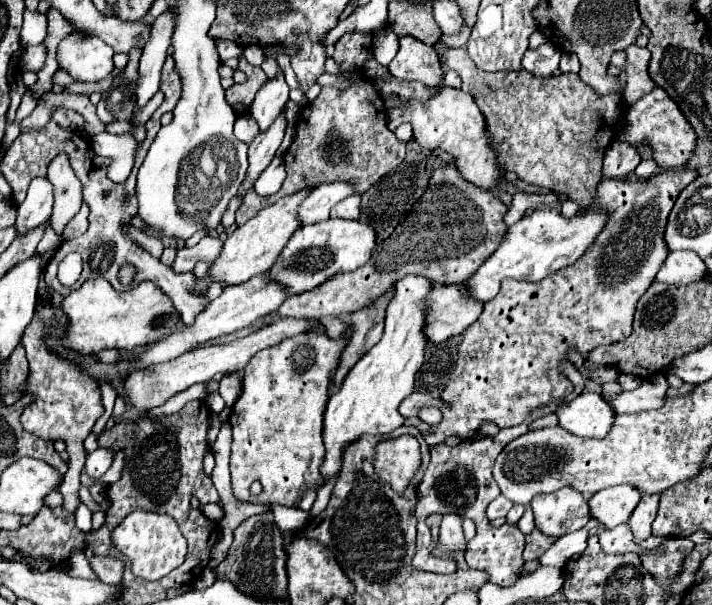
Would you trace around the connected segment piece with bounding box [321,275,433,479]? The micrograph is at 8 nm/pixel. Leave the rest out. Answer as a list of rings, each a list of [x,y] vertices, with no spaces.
[[[405,275],[395,285],[395,297],[387,307],[385,331],[377,345],[373,345],[347,373],[341,389],[329,397],[325,411],[323,441],[327,455],[323,461],[323,475],[332,478],[341,471],[341,451],[347,443],[359,439],[363,433],[389,435],[395,427],[405,423],[399,413],[399,405],[415,391],[415,375],[425,361],[425,319],[427,297],[433,291],[433,283],[423,275]]]

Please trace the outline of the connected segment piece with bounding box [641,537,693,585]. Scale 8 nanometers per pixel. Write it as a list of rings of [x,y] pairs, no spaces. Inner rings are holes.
[[[665,537],[665,541],[661,541],[661,545],[655,551],[645,553],[641,561],[649,573],[655,573],[655,577],[659,577],[663,585],[669,585],[669,579],[673,579],[675,573],[679,573],[679,565],[683,557],[691,553],[691,549],[693,543],[687,537]]]

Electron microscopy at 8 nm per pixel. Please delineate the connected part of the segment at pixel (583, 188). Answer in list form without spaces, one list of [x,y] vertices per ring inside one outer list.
[[[441,39],[433,47],[441,55],[443,69],[457,71],[463,81],[461,89],[471,93],[475,103],[479,105],[487,123],[487,135],[491,137],[491,147],[503,171],[513,171],[521,181],[547,187],[557,195],[567,195],[569,199],[577,201],[583,209],[595,205],[597,185],[603,179],[605,151],[623,131],[623,115],[627,109],[623,103],[623,89],[627,85],[625,51],[617,51],[611,57],[611,63],[615,67],[621,67],[619,73],[621,89],[611,95],[599,95],[591,85],[583,83],[581,77],[575,73],[561,73],[559,77],[549,77],[547,81],[539,81],[537,77],[531,77],[531,73],[525,73],[525,69],[521,69],[519,73],[483,73],[467,57],[465,49],[449,49]]]

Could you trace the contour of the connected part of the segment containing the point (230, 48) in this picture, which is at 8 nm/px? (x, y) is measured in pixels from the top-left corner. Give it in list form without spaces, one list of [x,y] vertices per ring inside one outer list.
[[[215,41],[217,43],[217,51],[219,51],[219,59],[221,61],[227,61],[229,57],[233,57],[231,53],[237,53],[237,55],[241,55],[243,53],[243,49],[237,45],[237,43],[231,43],[231,41]]]

